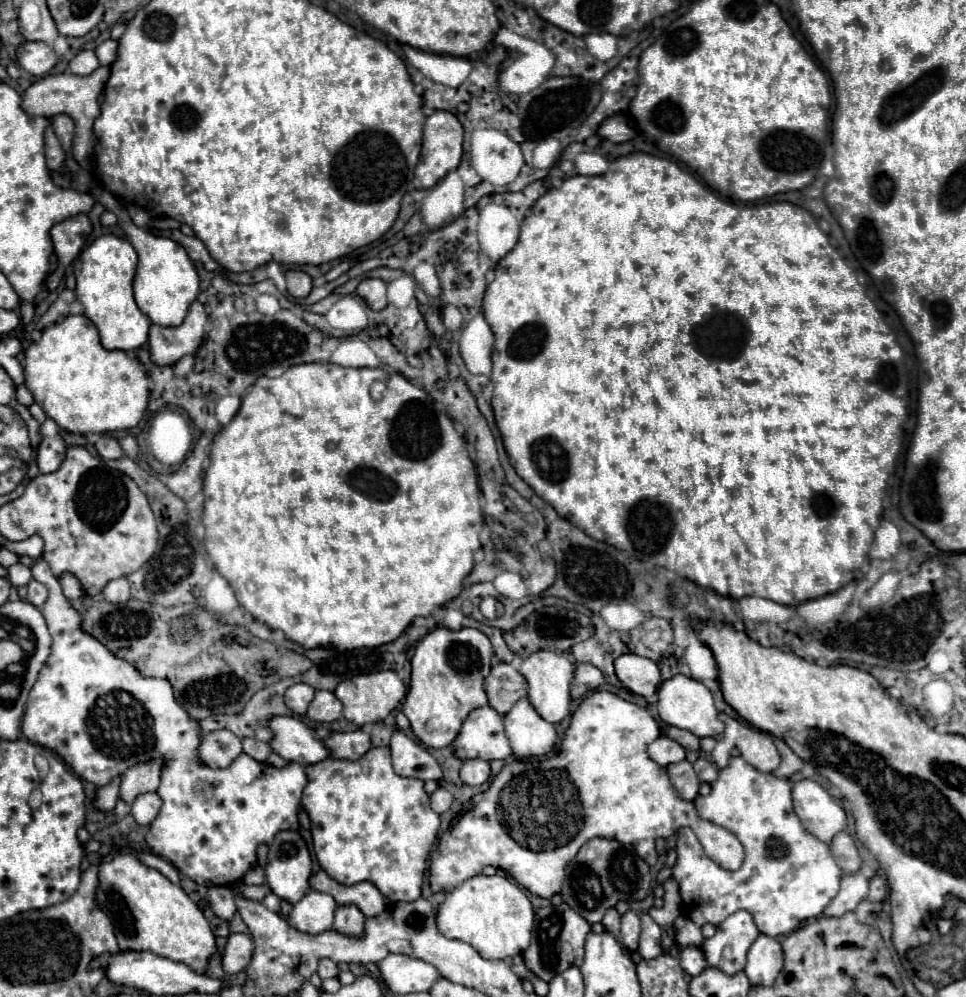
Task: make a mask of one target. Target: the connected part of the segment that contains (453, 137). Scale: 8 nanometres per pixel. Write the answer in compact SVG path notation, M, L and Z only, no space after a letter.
M435 111L427 117L423 127L422 148L413 184L417 189L429 189L437 185L449 171L457 169L463 157L463 127L459 119L449 111Z

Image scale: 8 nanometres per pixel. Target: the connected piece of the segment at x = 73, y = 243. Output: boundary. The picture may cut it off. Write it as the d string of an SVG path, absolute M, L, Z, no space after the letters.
M85 213L69 217L51 229L55 253L63 267L67 267L79 255L89 235L91 235L91 221Z

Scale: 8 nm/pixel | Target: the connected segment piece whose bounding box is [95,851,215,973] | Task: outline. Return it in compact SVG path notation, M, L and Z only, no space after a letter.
M117 851L109 863L105 861L99 865L99 887L95 891L95 901L97 907L109 915L111 923L115 919L115 937L119 943L119 951L151 951L171 961L181 961L199 973L205 971L209 957L215 953L215 935L197 903L157 869L143 865L135 853Z

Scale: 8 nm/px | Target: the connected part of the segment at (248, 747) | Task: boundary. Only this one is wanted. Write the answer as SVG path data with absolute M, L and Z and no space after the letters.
M243 737L241 743L243 743L243 753L247 753L249 757L253 757L253 759L259 761L259 763L265 763L265 761L267 761L267 757L269 757L269 753L271 753L269 743L257 741L255 737Z

